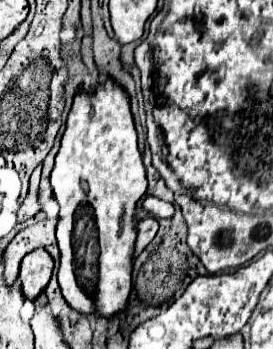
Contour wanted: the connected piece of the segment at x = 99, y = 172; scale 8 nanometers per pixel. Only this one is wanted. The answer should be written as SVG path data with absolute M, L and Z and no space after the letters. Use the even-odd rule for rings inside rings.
M111 78L101 82L95 92L81 92L75 96L73 108L67 116L67 128L61 138L61 148L55 156L51 172L53 196L59 202L57 244L61 252L59 260L59 288L65 302L81 316L101 316L105 320L117 316L127 308L133 288L133 248L137 238L135 210L137 202L147 190L145 166L137 148L137 132L129 110L127 92Z

